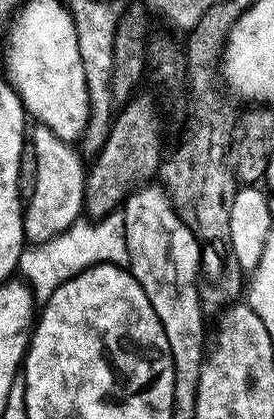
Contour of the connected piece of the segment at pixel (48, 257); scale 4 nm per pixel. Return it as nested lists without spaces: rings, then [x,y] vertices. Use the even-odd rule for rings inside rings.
[[[114,213],[96,221],[78,221],[55,238],[48,239],[46,243],[30,246],[21,252],[19,271],[24,282],[28,283],[29,288],[32,289],[34,300],[44,305],[51,297],[51,293],[59,289],[59,285],[63,285],[80,271],[86,271],[88,267],[93,267],[97,263],[125,265],[128,262],[125,216],[121,213]]]

